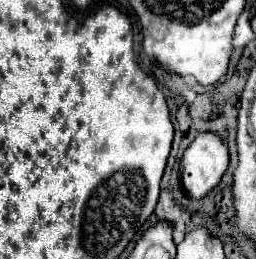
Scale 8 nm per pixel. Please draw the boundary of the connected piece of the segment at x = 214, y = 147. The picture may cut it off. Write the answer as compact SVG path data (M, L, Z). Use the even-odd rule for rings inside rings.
M198 133L180 159L182 187L190 199L206 197L228 169L228 147L216 133Z

